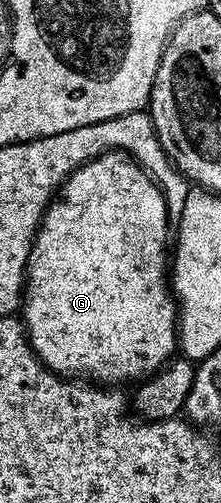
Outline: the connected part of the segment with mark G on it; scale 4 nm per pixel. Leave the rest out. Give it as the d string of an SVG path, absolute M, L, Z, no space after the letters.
M106 152L103 156L82 164L67 178L58 189L53 200L42 215L42 223L34 235L34 245L26 263L26 282L24 285L24 303L20 308L20 316L24 321L26 335L30 337L30 346L34 355L50 369L66 378L74 378L83 372L83 377L94 382L109 382L111 385L121 385L121 380L141 381L149 378L163 367L175 355L178 342L178 312L176 300L168 283L168 244L166 248L166 231L172 228L172 221L166 216L166 199L162 191L150 175L144 171L133 156L124 152Z

